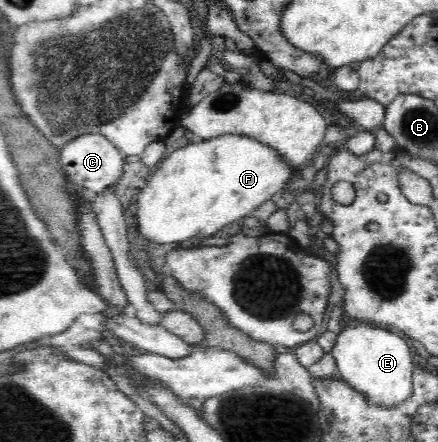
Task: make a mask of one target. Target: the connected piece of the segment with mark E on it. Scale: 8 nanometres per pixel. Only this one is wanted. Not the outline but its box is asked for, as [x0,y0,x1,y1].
[330,324,415,408]

